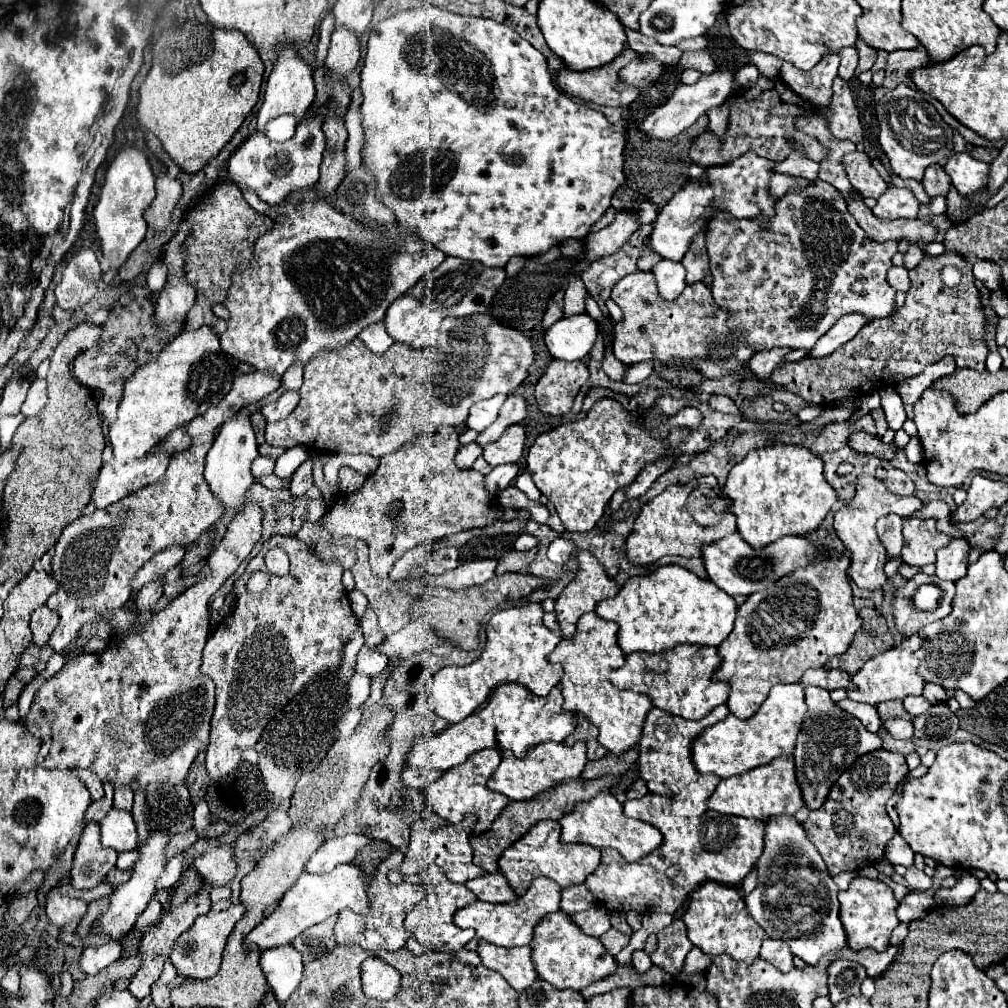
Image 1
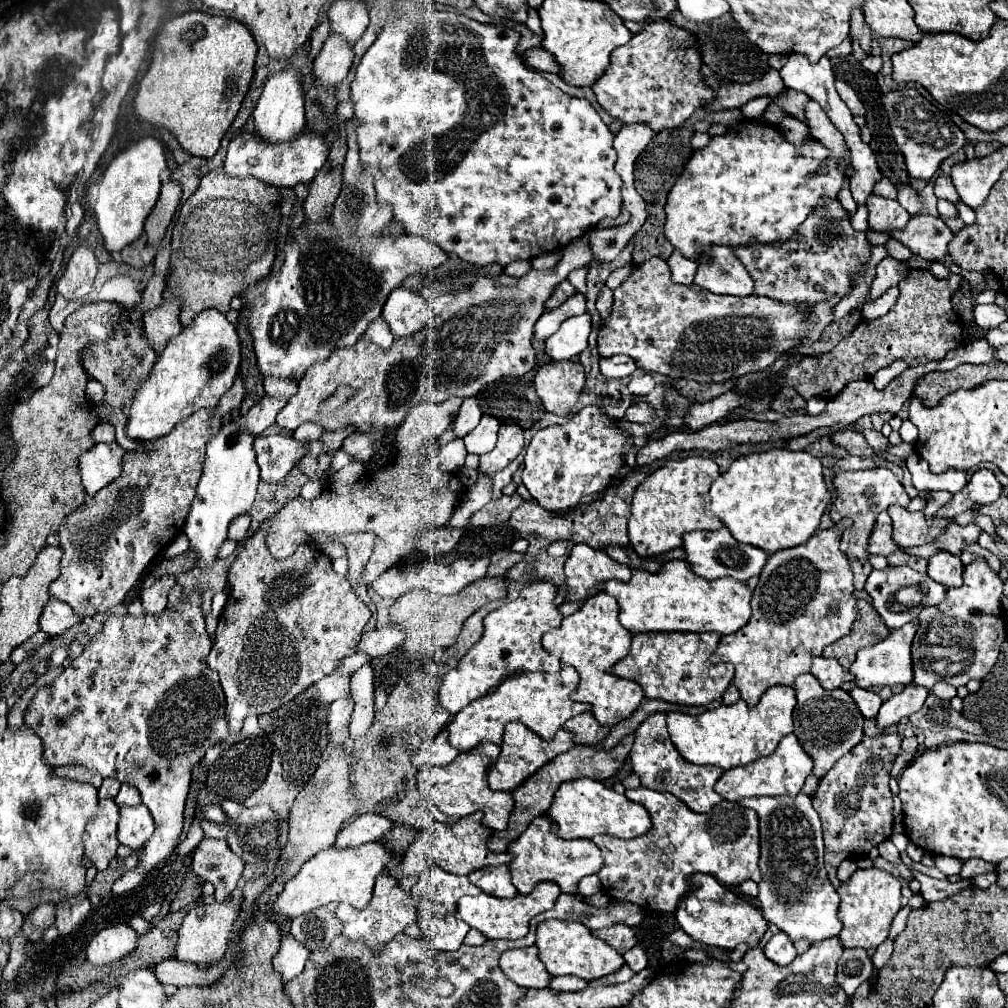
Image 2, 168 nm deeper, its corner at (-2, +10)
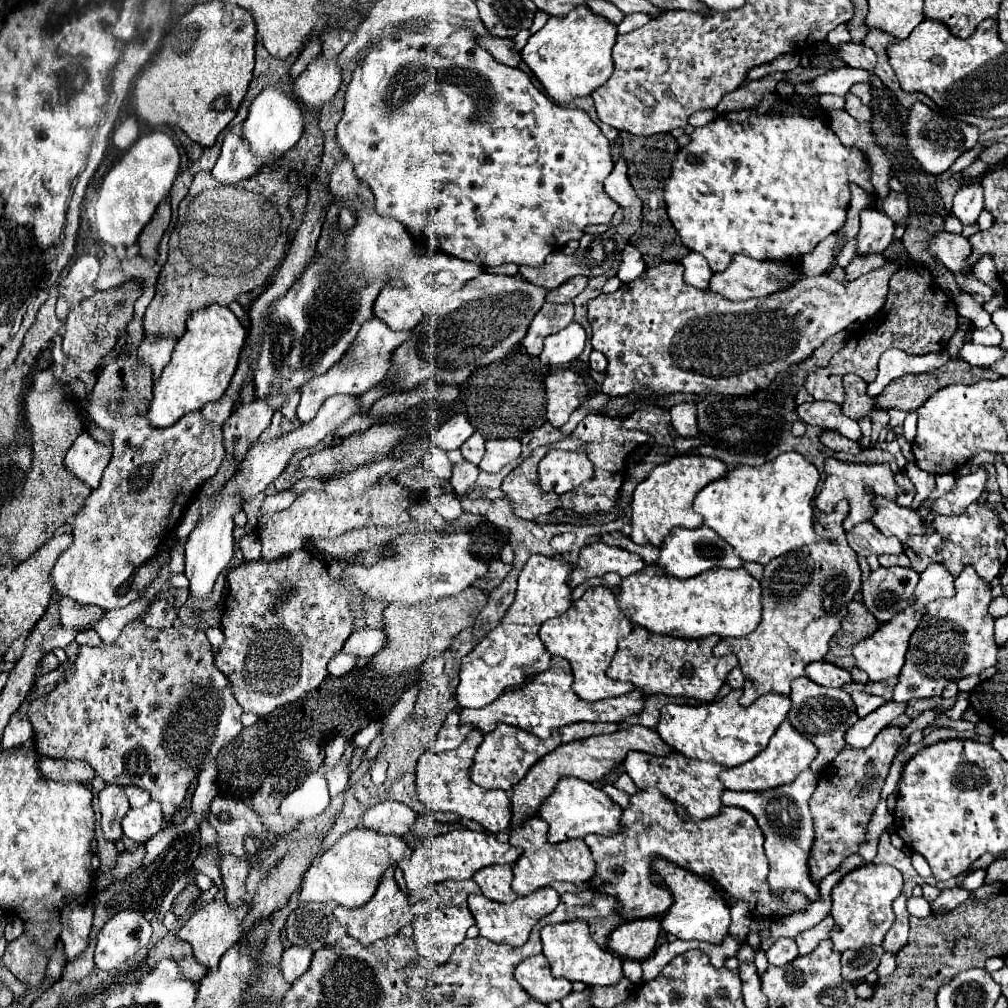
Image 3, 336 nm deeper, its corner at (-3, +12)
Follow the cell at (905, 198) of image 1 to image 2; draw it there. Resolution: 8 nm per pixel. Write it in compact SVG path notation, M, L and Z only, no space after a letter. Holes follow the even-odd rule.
M878 195L868 197L866 207L868 207L868 227L878 233L890 235L892 229L904 229L904 225L910 219L910 215L900 207L898 201L884 199Z

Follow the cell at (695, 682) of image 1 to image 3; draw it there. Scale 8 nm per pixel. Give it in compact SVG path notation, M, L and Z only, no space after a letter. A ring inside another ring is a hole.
M633 627L631 635L621 639L619 651L613 657L607 675L619 681L631 681L645 695L663 693L663 695L679 695L711 703L717 697L721 685L725 683L727 673L733 667L737 667L735 655L725 655L719 659L711 655L711 647L717 641L719 641L717 635L699 641L687 641L671 635L655 635L649 633L645 627ZM687 669L691 673L683 675Z

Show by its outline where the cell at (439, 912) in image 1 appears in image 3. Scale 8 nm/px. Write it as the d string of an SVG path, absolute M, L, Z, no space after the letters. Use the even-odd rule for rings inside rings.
M447 879L447 881L441 881L441 883L423 883L419 881L419 889L417 891L409 891L410 894L405 894L409 897L409 903L413 905L415 909L415 919L412 923L405 923L399 932L395 935L403 935L403 937L409 937L413 939L415 943L415 949L429 961L447 961L449 955L453 953L453 949L465 939L465 933L467 929L475 923L469 907L467 907L467 895L469 893L479 893L479 885L472 879L464 881L455 881ZM443 897L443 899L441 899ZM423 901L427 901L433 911L429 911L427 915L424 915L428 911L428 907L423 909ZM436 905L436 907L435 907ZM420 916L421 917L418 917ZM417 918L417 919L416 919Z

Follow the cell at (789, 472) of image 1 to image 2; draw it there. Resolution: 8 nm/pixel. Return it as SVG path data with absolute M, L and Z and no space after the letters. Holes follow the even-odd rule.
M770 449L738 457L726 473L712 481L706 497L706 513L718 517L736 541L776 553L804 545L818 529L824 509L830 505L830 491L818 457L806 451Z

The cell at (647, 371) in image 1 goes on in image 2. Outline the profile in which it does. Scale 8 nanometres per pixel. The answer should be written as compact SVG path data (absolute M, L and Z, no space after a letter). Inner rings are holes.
M614 355L608 359L600 359L600 373L608 379L628 377L636 371L636 363L626 355Z

